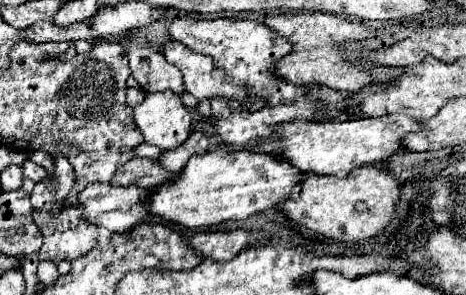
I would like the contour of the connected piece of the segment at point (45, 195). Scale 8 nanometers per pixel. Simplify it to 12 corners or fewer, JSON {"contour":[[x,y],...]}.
{"contour":[[67,158],[55,160],[55,178],[37,182],[31,204],[52,214],[62,211],[75,174]]}

